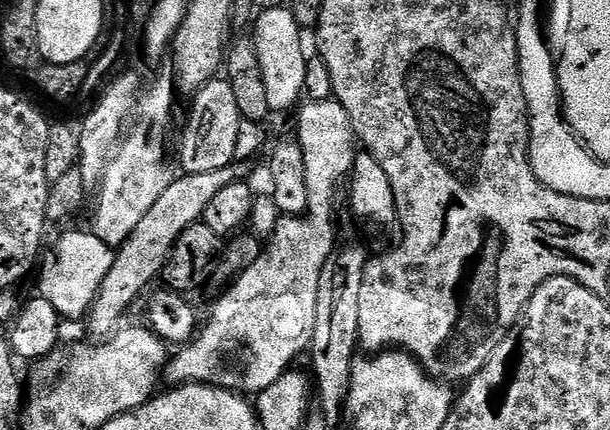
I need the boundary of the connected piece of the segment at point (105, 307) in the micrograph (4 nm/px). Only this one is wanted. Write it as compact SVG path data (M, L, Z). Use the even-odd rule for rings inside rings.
M235 163L228 167L220 167L220 171L182 173L171 180L160 199L152 204L148 213L136 224L136 229L128 235L127 241L116 249L115 263L105 276L104 283L100 284L99 293L88 314L90 329L95 333L95 338L105 339L115 332L120 325L118 320L129 311L130 304L142 292L145 294L153 281L157 282L161 278L162 268L176 239L180 239L180 235L188 227L202 221L210 200L219 191L224 191L224 187L237 181L246 181L247 177L245 167L241 163Z

